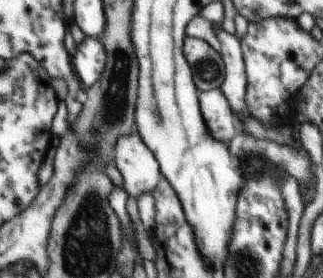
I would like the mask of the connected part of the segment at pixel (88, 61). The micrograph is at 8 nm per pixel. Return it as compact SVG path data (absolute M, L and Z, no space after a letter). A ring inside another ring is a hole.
M85 36L77 43L72 53L75 75L82 89L89 88L102 75L106 60L106 51L97 38Z

